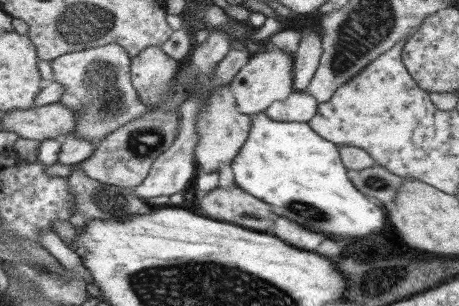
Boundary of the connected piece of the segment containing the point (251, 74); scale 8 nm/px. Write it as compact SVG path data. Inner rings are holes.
M263 41L265 46L250 54L248 61L241 66L230 80L229 86L236 107L242 115L256 115L275 101L282 101L292 90L293 53L278 49L272 43Z

